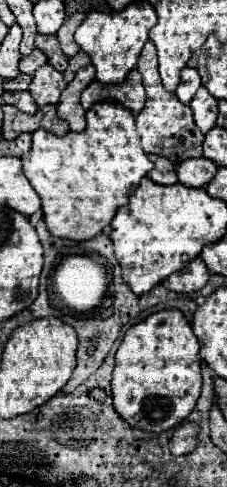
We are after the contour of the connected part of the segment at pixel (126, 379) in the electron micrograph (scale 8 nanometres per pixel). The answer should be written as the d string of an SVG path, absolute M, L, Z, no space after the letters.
M180 309L156 311L126 331L116 351L116 367L112 375L112 397L114 397L114 407L118 415L124 417L130 425L148 429L154 433L176 427L196 407L196 401L200 397L200 387L202 387L200 341L194 335L192 325L188 323L186 315Z

